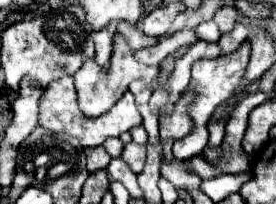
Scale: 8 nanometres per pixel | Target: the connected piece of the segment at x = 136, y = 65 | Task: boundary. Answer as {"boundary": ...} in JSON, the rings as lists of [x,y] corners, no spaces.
{"boundary":[[[113,33],[113,53],[109,59],[109,67],[103,69],[97,65],[95,59],[87,59],[87,63],[83,63],[83,67],[73,75],[75,79],[75,89],[79,95],[79,109],[87,115],[87,117],[97,117],[107,113],[127,91],[129,83],[133,79],[153,79],[159,73],[159,67],[151,67],[151,65],[143,65],[133,57],[133,51],[129,49],[129,45],[119,33]]]}

